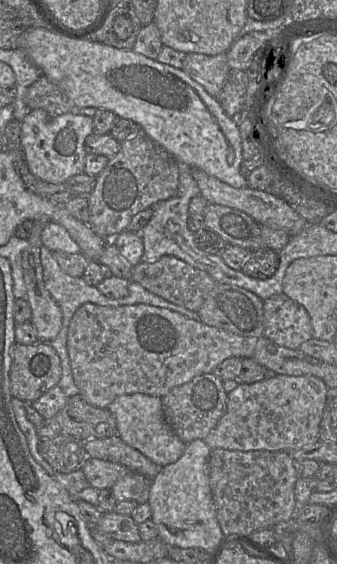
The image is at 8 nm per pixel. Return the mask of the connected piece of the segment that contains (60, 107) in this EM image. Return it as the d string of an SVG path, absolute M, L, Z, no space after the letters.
M44 75L32 83L26 93L29 109L43 109L50 117L71 112L74 103L63 90Z

